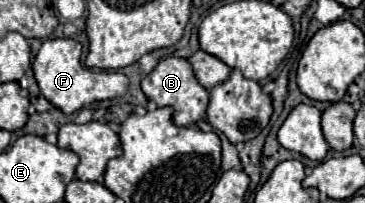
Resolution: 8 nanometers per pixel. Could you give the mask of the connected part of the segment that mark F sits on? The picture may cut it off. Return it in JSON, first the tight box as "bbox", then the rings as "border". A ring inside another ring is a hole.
{"bbox":[33,39,127,115],"border":[[[45,39],[39,53],[33,61],[33,73],[43,97],[61,109],[63,113],[71,115],[79,109],[103,101],[103,99],[117,99],[127,91],[127,77],[117,71],[91,71],[81,67],[81,43],[75,39]]]}

